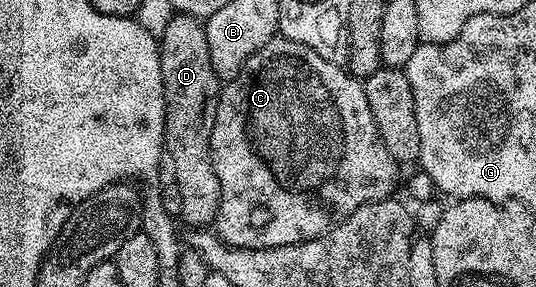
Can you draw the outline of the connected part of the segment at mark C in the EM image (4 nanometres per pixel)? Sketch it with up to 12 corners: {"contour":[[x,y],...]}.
{"contour":[[276,36],[218,91],[218,237],[391,197],[365,85]]}

